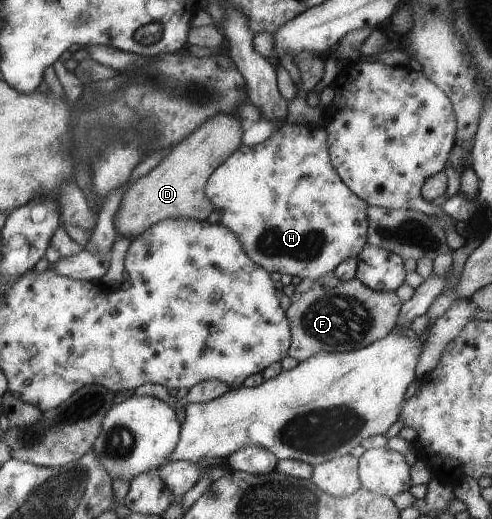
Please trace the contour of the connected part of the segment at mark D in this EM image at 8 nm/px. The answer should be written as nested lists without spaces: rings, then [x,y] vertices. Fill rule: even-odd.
[[[218,114],[214,118],[208,118],[190,136],[186,136],[176,146],[172,146],[170,152],[148,174],[144,174],[134,184],[131,184],[125,190],[119,208],[112,217],[112,227],[116,232],[116,236],[119,237],[121,234],[129,236],[130,242],[132,242],[144,230],[154,226],[160,220],[166,220],[166,218],[188,218],[188,220],[196,220],[196,222],[202,222],[202,220],[206,219],[213,210],[210,202],[204,196],[204,188],[210,174],[241,145],[241,134],[243,132],[242,128],[240,128],[239,119],[230,118],[228,114],[226,116]]]

